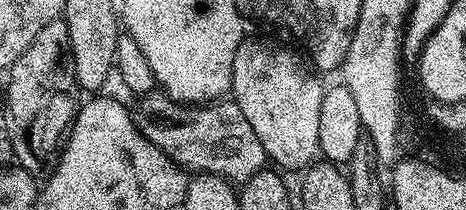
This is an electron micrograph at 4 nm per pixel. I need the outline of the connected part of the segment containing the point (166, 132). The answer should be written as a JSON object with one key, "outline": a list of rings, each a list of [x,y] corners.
{"outline":[[[138,111],[136,120],[140,131],[152,144],[192,173],[218,175],[243,183],[263,170],[268,159],[247,119],[244,123],[184,123],[184,119],[176,119],[176,115],[148,115],[148,111]]]}

